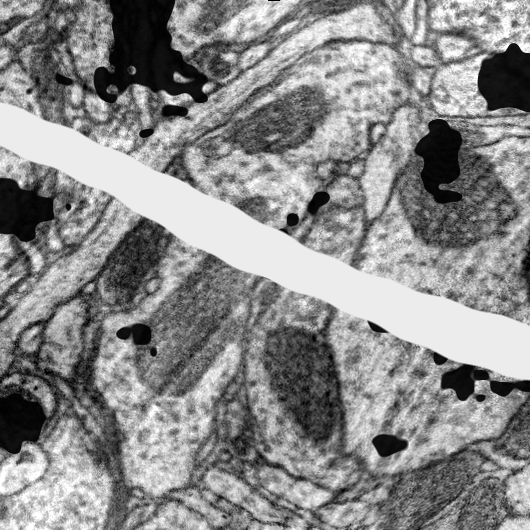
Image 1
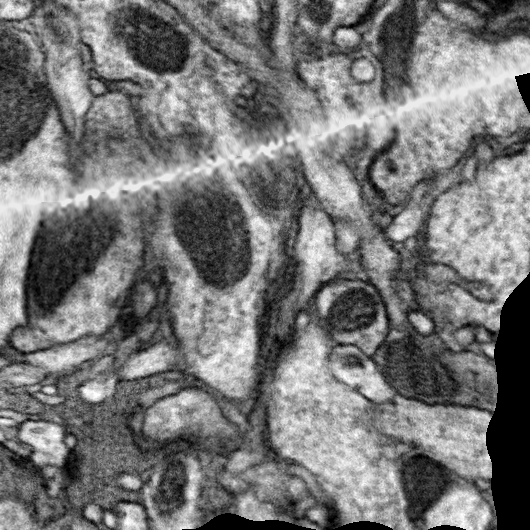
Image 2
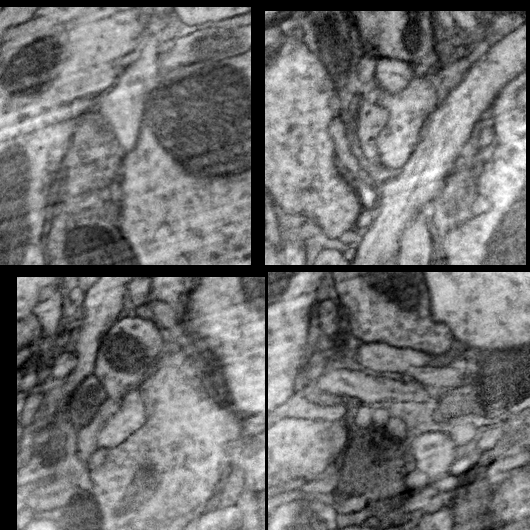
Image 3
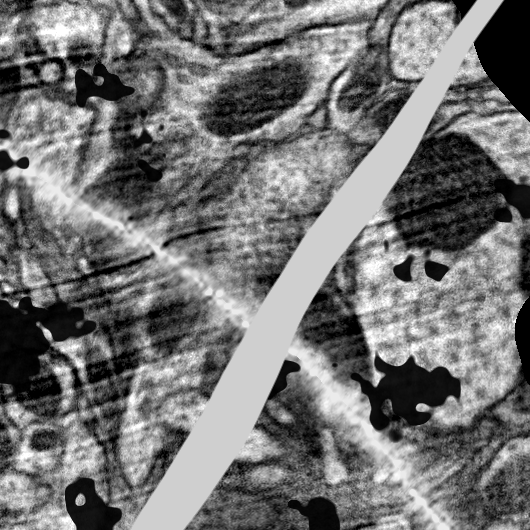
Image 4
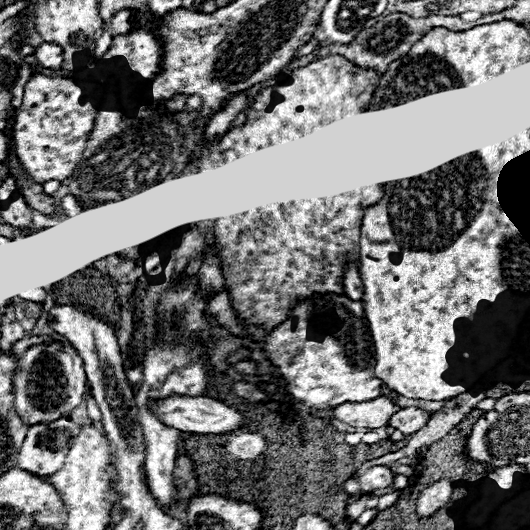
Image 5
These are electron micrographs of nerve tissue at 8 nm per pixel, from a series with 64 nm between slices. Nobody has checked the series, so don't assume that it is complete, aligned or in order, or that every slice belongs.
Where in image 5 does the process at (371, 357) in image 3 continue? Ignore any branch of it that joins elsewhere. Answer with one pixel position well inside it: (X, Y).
(376, 413)

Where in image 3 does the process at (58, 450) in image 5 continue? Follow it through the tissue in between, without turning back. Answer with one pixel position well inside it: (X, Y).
(126, 420)

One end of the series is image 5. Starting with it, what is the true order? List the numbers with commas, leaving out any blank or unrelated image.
5, 4, 2, 1, 3

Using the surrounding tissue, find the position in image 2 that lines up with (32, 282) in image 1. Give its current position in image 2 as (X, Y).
(359, 185)

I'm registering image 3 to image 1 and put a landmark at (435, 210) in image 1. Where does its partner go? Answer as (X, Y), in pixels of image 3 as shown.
(195, 143)

